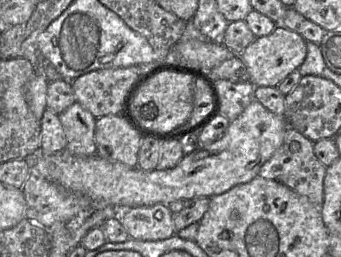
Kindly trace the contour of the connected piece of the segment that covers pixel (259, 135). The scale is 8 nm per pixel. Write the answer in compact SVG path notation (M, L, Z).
M254 99L245 108L245 110L239 115L238 118L230 122L229 127L227 128L225 134L220 139L216 140L215 142L211 143L208 146L199 147L196 151L190 154L184 155L183 158L180 160L180 162L172 169L167 169L167 170L154 169L152 171L144 171L144 170L141 170L139 167L132 168L121 162L112 162L112 161L106 160L98 156L97 154L93 156L75 156L68 153L66 149L64 151L60 151L52 155L43 155L41 153L41 147L38 154L28 156L25 158L25 160L26 162L29 163L30 170L31 170L31 166L35 167L48 180L58 183L62 185L64 188L72 192L78 193L86 197L87 199L89 199L92 202L92 210L102 209L106 206L114 206L121 209L131 209L134 207L141 207L141 206L153 206L155 204L165 204L169 206L170 203L175 202L177 200L191 200L198 197L211 198L212 196L219 195L228 191L229 189L231 189L232 187L238 184L243 184L243 183L251 181L253 178L258 176L258 173L262 165L268 159L270 159L273 153L281 146L284 139L284 134L287 128L288 128L288 123L284 116L279 116L279 115L274 114L273 112L265 108L258 100Z

